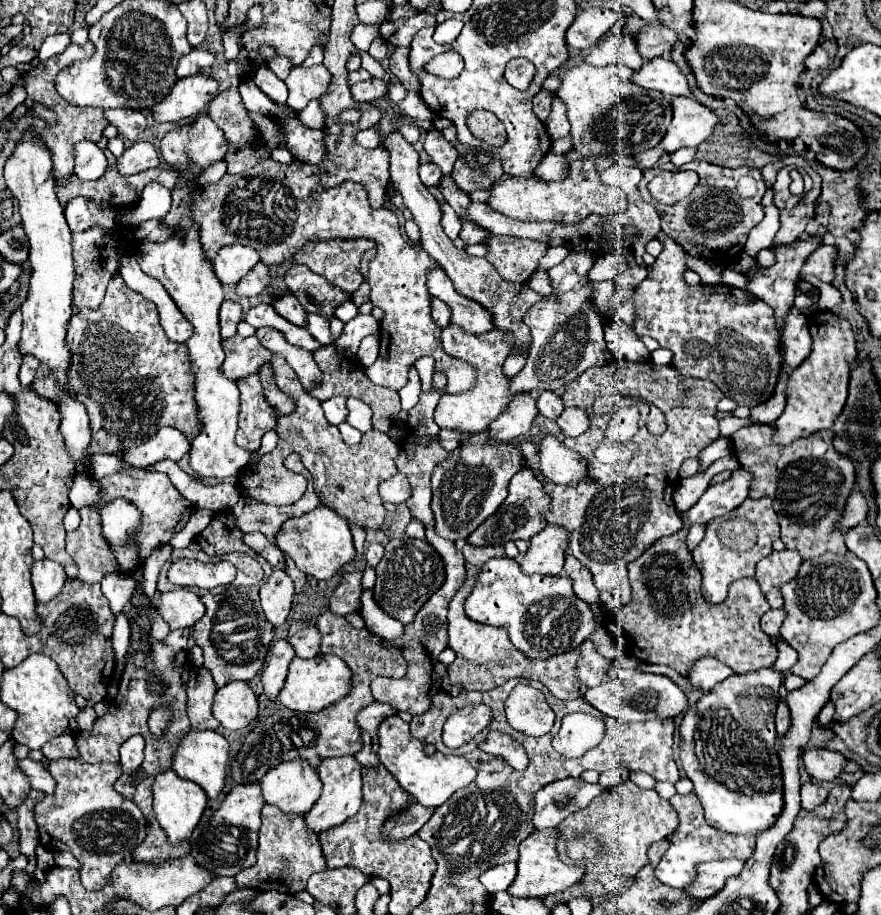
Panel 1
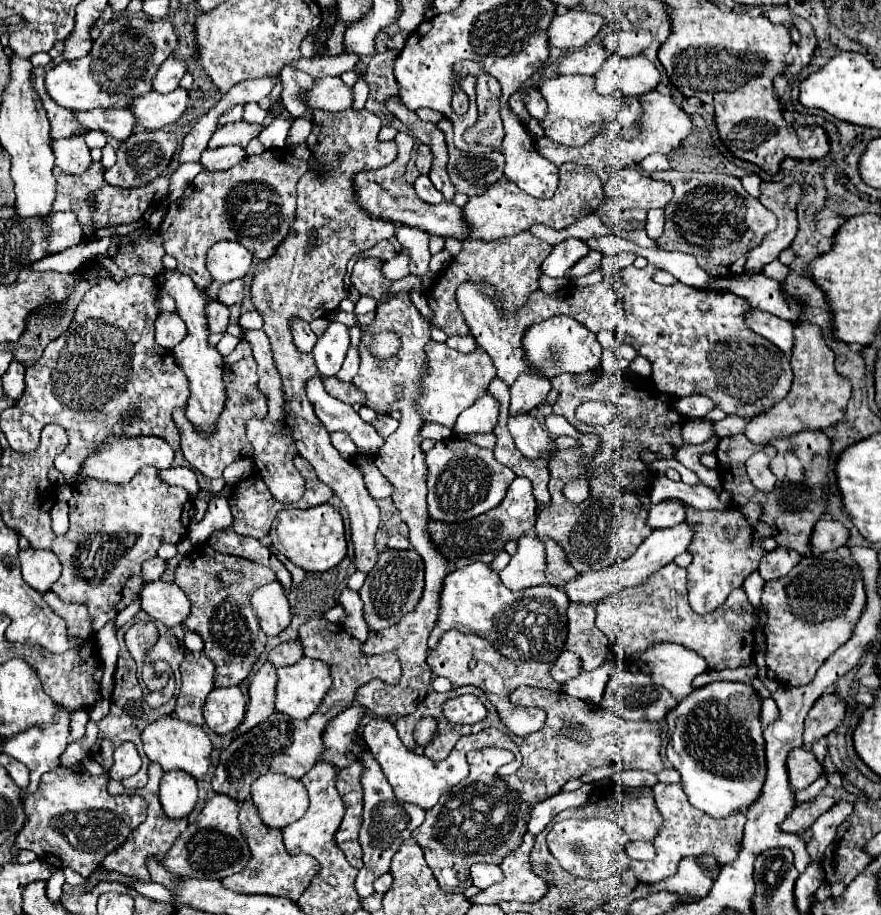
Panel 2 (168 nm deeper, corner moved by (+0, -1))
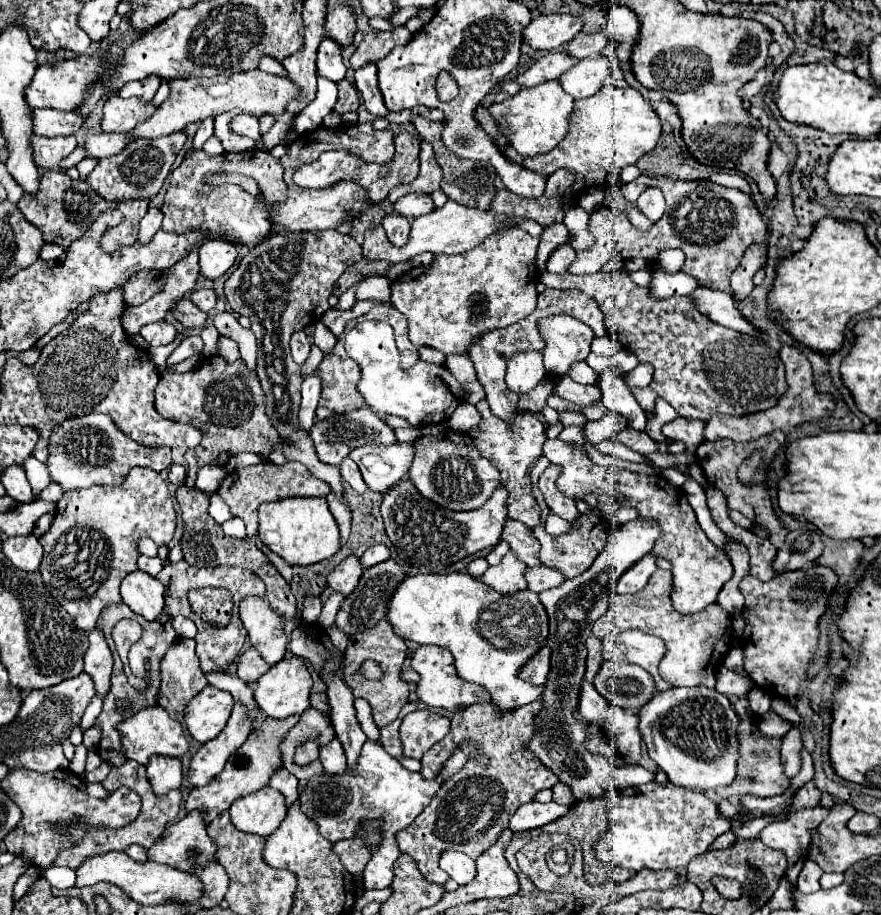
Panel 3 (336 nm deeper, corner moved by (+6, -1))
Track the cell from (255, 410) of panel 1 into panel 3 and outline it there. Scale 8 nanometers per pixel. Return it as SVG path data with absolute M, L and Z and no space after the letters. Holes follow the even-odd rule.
M209 356L203 358L201 364L185 374L169 374L163 372L155 390L157 396L157 412L165 418L173 418L175 422L191 424L201 430L203 440L197 448L187 450L185 458L189 464L189 472L185 484L189 488L195 486L197 470L205 464L225 464L231 456L239 452L255 452L269 454L277 444L277 430L269 422L265 414L265 394L261 390L259 378L253 370L245 366L239 358L235 362L227 362L225 358Z

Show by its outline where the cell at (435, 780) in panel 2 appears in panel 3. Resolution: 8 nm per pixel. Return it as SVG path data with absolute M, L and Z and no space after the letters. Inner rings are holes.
M367 740L363 744L363 750L357 758L357 766L347 766L345 774L321 774L317 778L309 778L299 794L301 812L319 826L319 834L327 838L329 842L337 842L343 838L353 838L361 828L363 820L379 820L381 822L381 844L373 850L373 860L369 860L365 872L363 872L363 884L367 890L371 888L387 888L393 880L393 862L399 858L399 848L395 834L403 828L407 828L421 810L431 802L433 794L441 786L445 778L461 770L465 764L465 758L475 752L475 746L467 744L467 748L459 748L453 752L453 756L443 766L441 774L433 780L423 780L419 772L411 772L403 768L391 754L385 752L385 748L379 742Z

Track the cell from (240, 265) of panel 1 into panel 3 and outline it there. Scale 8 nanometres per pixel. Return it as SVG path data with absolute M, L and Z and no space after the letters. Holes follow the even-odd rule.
M207 240L199 248L199 272L201 276L215 280L223 276L237 258L237 246L225 240Z

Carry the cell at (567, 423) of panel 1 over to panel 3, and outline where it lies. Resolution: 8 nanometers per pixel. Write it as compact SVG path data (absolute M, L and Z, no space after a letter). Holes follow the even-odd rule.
M559 438L547 440L543 444L543 456L553 464L555 462L561 464L557 490L561 490L561 494L565 494L567 498L579 502L579 500L587 500L587 494L589 500L601 500L603 496L609 496L609 500L619 502L619 508L635 508L641 518L657 520L657 524L661 526L661 538L657 538L651 552L657 554L657 558L671 562L671 574L673 574L671 602L677 612L681 614L701 612L715 602L723 584L733 576L733 566L729 556L703 534L683 488L673 486L659 472L647 476L613 466L601 468L593 464L583 450L577 450L575 446Z

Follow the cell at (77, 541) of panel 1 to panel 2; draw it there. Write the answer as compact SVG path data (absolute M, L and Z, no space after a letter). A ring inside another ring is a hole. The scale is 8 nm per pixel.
M143 468L127 484L111 484L87 478L79 484L73 484L73 498L69 500L69 532L53 540L53 552L57 554L63 572L61 578L53 584L63 602L81 602L89 608L93 618L93 630L101 630L105 622L113 620L123 608L127 608L141 590L141 564L153 556L165 542L179 542L187 536L189 510L193 502L189 494L179 486L169 486L157 476L157 468Z

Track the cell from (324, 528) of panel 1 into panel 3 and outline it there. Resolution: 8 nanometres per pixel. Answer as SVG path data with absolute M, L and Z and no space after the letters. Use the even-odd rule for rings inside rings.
M319 496L263 502L259 506L259 538L291 566L309 566L321 562L341 548L337 522L329 512L327 500Z

